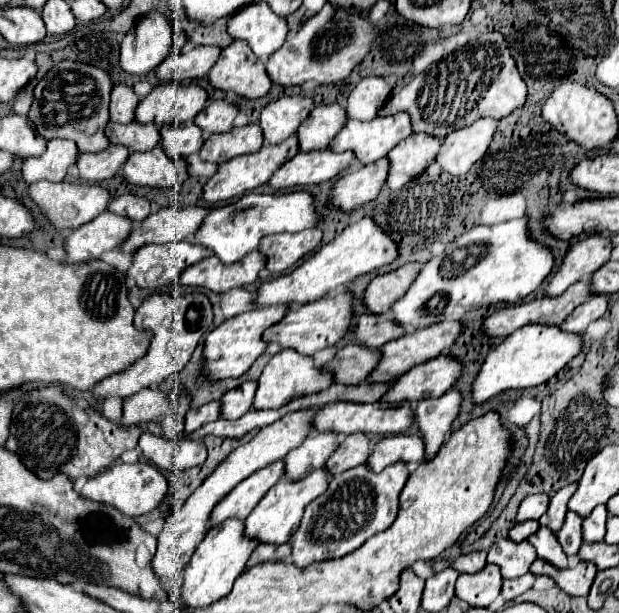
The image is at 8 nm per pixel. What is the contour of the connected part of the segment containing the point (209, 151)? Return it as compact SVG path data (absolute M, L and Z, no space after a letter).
M249 124L243 128L233 128L223 134L207 136L199 156L205 162L223 164L235 156L253 154L263 146L263 134L257 124Z

